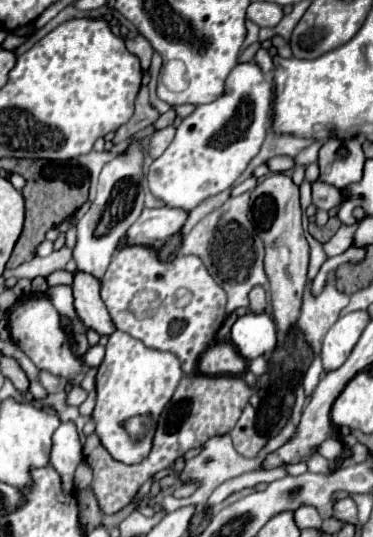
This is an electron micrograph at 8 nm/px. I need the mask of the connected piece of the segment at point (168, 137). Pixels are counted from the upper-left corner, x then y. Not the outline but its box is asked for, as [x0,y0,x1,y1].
[149,126,175,158]

